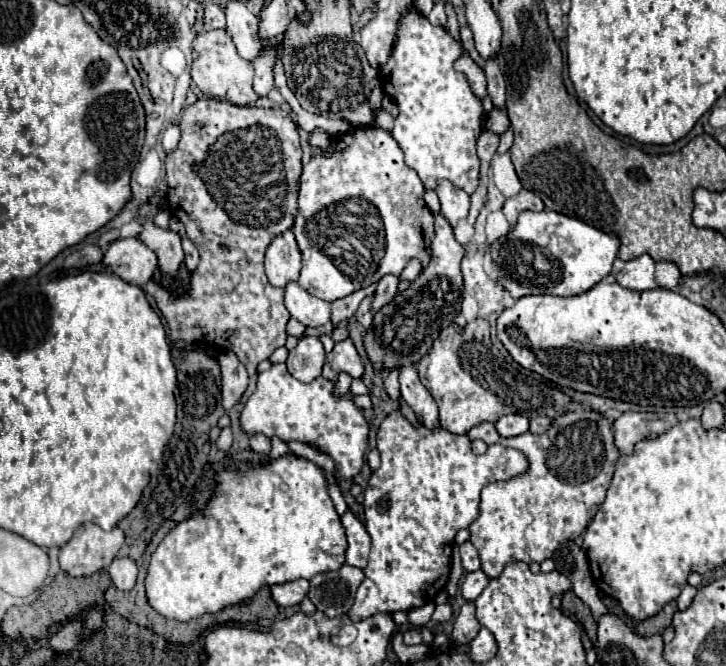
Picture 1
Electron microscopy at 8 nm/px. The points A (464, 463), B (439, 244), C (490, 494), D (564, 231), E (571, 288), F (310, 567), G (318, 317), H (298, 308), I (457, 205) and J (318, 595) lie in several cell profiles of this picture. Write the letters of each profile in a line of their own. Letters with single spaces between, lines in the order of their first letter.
A
B
C
D E
F
G H
I
J

